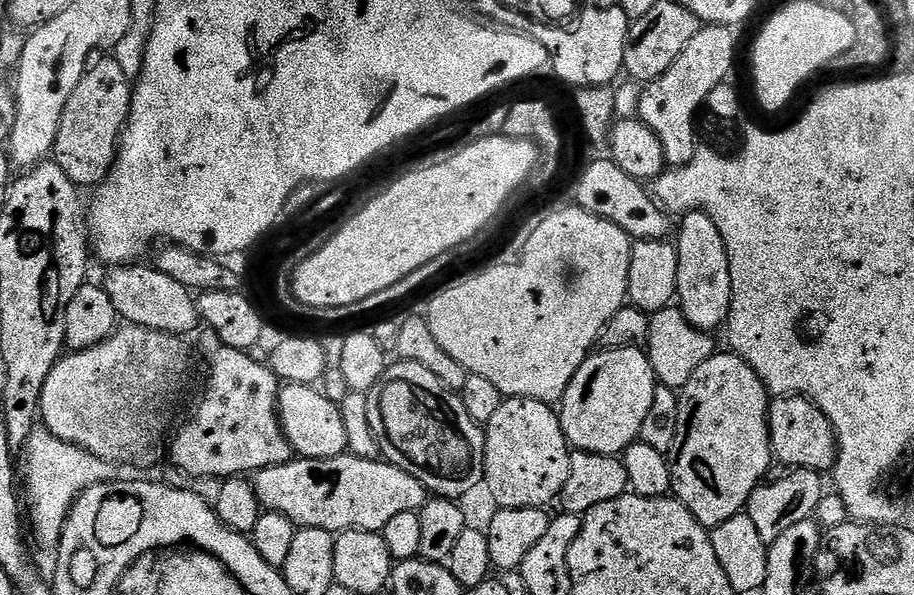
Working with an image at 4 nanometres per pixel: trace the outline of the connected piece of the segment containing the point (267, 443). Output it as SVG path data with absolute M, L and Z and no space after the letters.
M210 330L205 331L200 348L208 359L208 385L204 388L204 401L197 406L196 413L181 428L179 425L171 437L170 456L172 452L173 462L188 476L227 478L285 464L287 460L293 459L292 444L284 431L278 407L282 384L271 367L265 361L263 364L255 360L245 349L226 346Z

